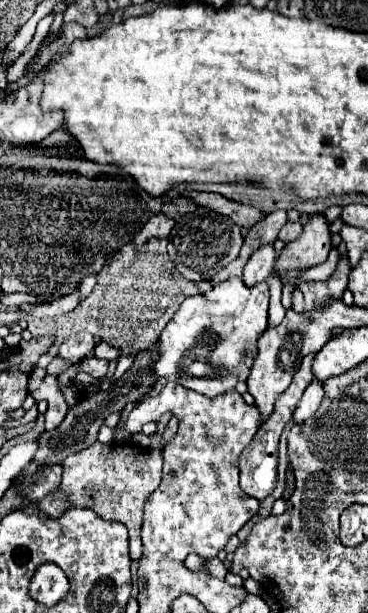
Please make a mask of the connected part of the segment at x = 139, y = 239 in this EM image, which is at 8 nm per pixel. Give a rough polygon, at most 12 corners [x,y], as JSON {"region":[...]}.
{"region":[[165,213],[151,215],[133,237],[141,247],[149,239],[169,237],[175,221]]}

